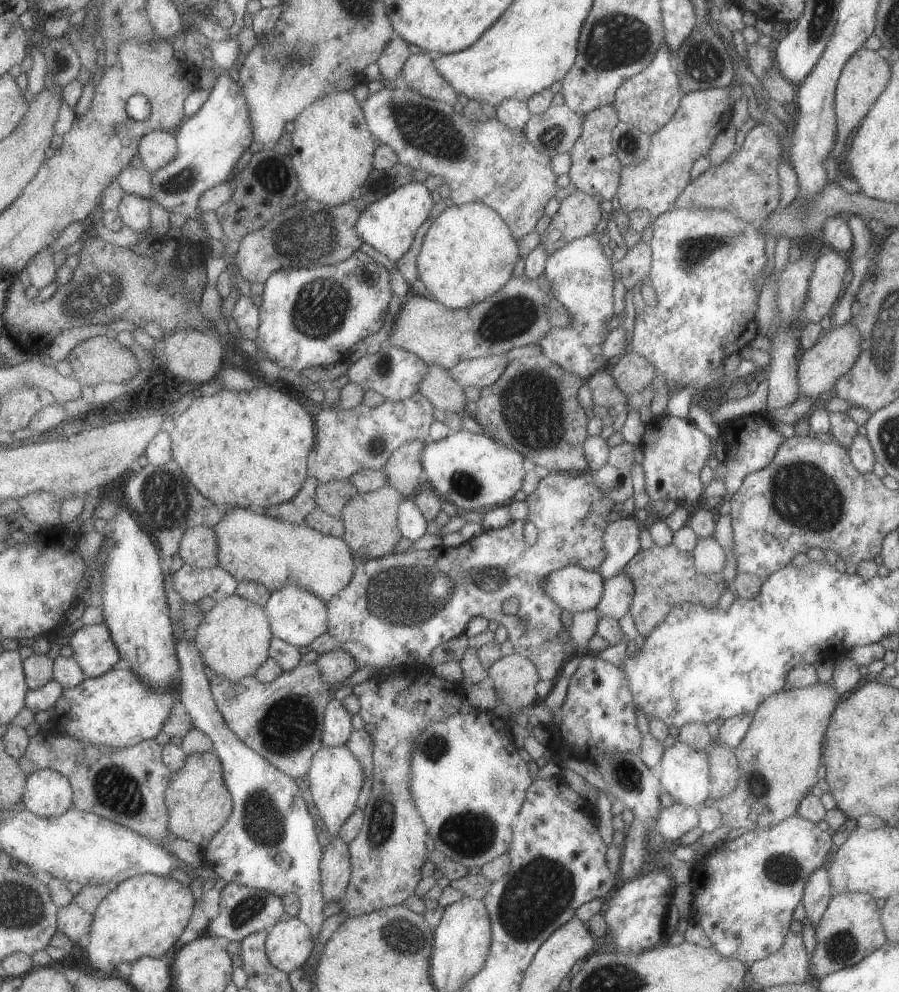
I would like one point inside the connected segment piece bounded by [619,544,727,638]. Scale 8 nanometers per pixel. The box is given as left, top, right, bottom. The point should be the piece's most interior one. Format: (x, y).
(662, 577)

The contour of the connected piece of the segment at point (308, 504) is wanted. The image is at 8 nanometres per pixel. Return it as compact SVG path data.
M308 476L299 489L299 492L291 500L270 506L262 510L262 513L280 521L298 524L304 522L305 517L316 507L314 492L319 484L318 476Z

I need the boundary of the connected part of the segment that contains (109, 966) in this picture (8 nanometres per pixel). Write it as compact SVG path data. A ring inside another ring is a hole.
M151 873L129 877L101 902L83 952L91 966L110 976L117 974L116 968L121 963L132 963L141 957L159 958L171 950L173 942L184 931L194 905L189 886L171 877Z

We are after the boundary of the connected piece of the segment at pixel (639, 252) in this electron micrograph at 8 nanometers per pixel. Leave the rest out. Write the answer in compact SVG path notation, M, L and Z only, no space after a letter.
M639 241L626 250L625 255L619 261L612 261L614 280L619 277L625 290L640 285L643 279L650 273L652 252L650 245Z

